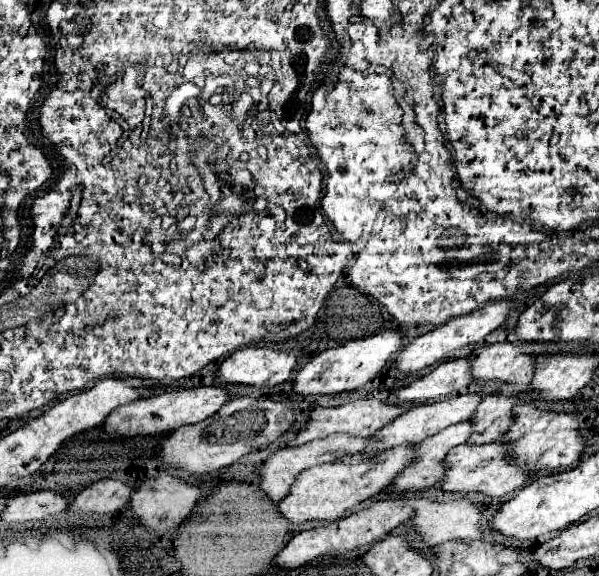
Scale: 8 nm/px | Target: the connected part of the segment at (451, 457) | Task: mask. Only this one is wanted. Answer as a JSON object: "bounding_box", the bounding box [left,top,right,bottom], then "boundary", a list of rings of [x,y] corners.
{"bounding_box":[441,442,529,498],"boundary":[[[497,442],[487,444],[487,446],[455,446],[451,454],[447,454],[447,474],[443,476],[441,490],[445,492],[465,492],[465,494],[485,494],[487,498],[501,498],[507,496],[509,492],[517,490],[523,486],[523,482],[529,476],[517,468],[515,464],[511,466],[509,456],[505,454],[505,448],[499,446]]]}

